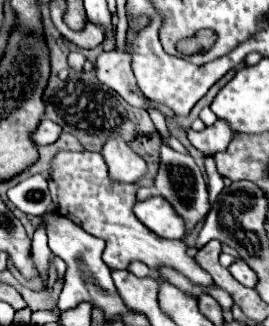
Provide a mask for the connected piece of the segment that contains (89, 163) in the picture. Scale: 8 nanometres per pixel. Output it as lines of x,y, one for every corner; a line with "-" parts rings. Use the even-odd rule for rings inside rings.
58,152
52,160
48,174
50,194
56,212
72,218
88,234
102,238
106,242
102,260
110,268
128,268
130,262
140,260
156,272
162,266
174,268
184,274
198,288
212,288
214,280
196,264
196,258
188,254
184,240
166,240
152,230
148,230
132,212
136,204
136,186
134,184
116,184
108,178
108,166
98,152

